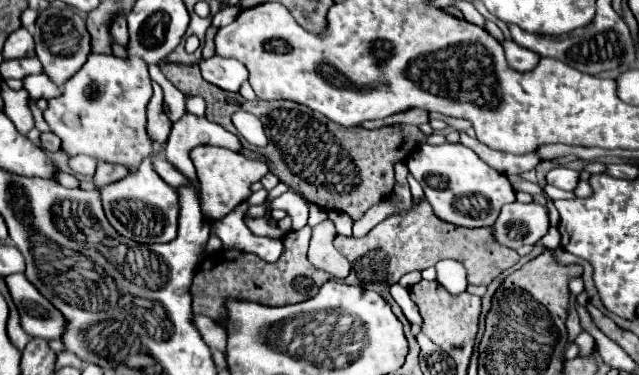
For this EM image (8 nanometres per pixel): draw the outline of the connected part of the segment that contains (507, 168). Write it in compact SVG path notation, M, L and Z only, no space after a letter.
M460 133L460 143L470 147L484 163L488 163L492 169L496 169L502 175L512 175L512 173L524 173L534 169L542 157L538 153L530 153L530 155L510 155L510 153L502 153L502 151L492 151L490 147L484 147L478 139L468 137L466 133Z

